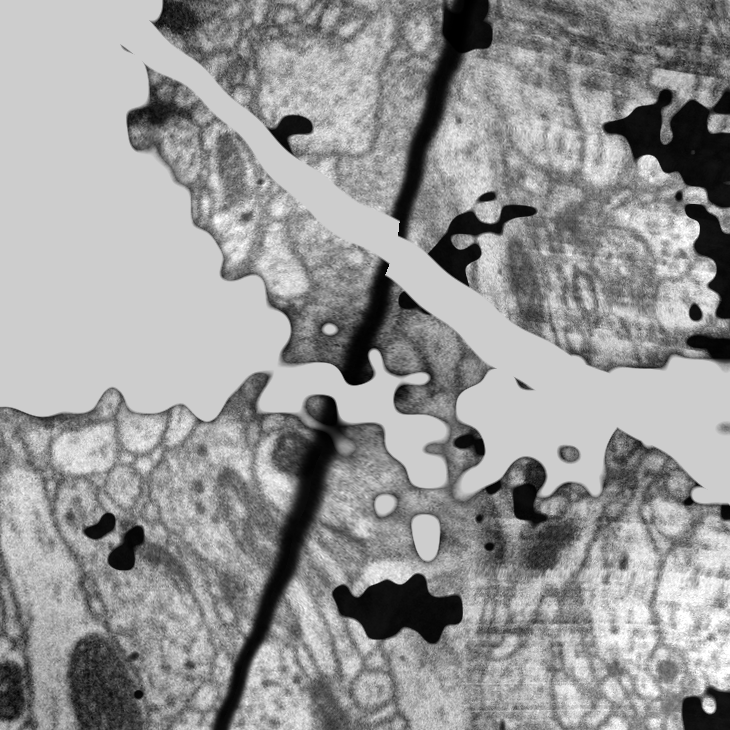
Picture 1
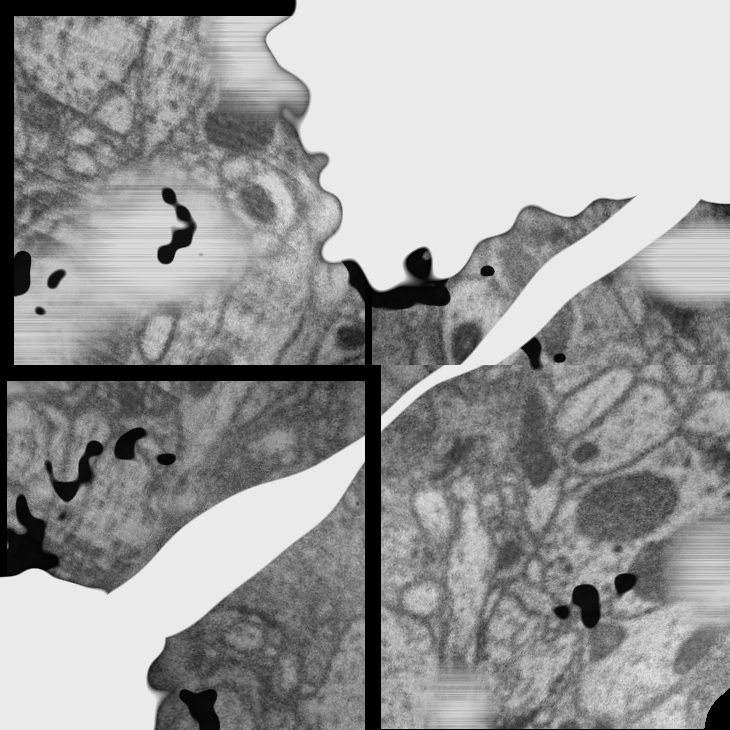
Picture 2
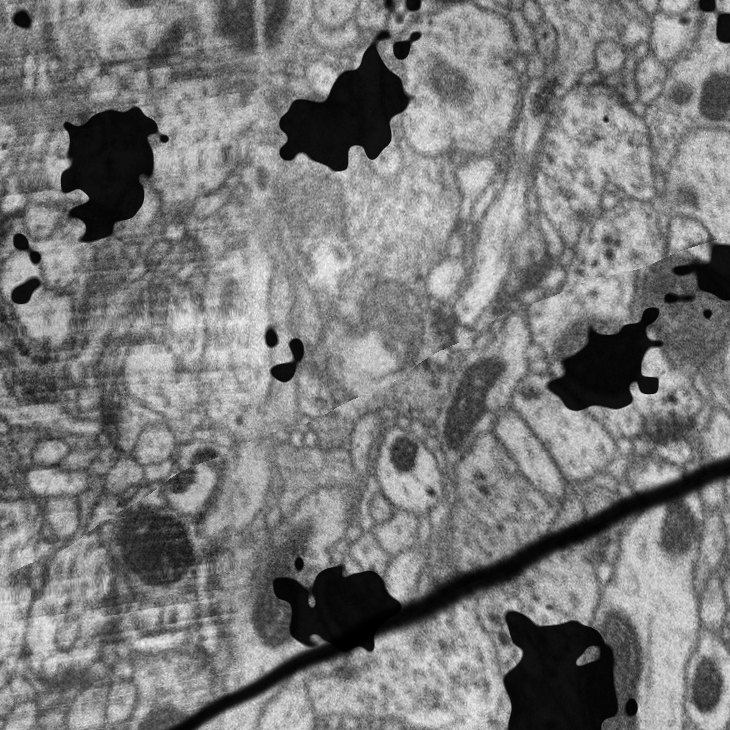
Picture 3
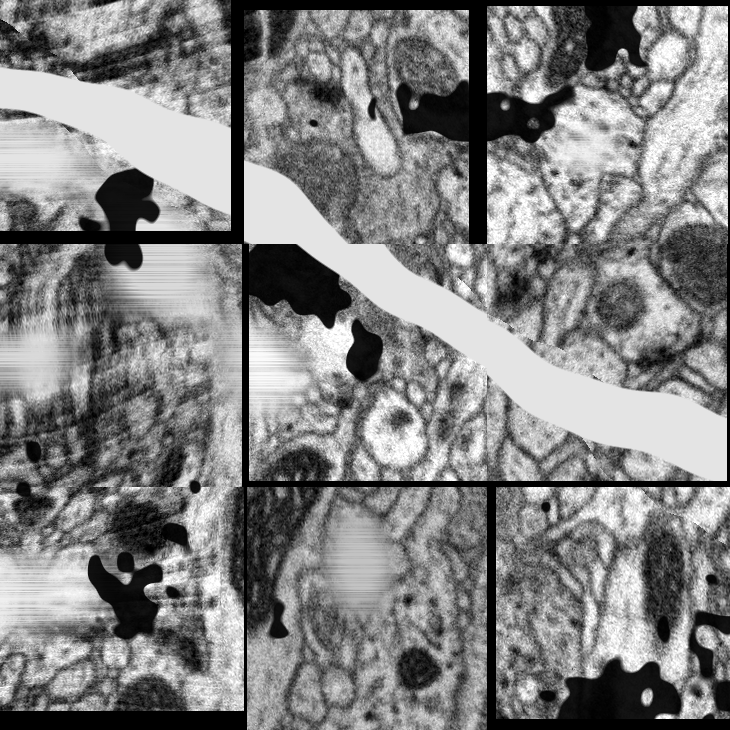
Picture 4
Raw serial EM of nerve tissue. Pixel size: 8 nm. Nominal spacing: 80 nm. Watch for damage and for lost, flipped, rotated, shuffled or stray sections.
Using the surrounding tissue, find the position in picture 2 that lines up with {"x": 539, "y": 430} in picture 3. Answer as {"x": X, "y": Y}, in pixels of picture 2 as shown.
{"x": 610, "y": 416}

